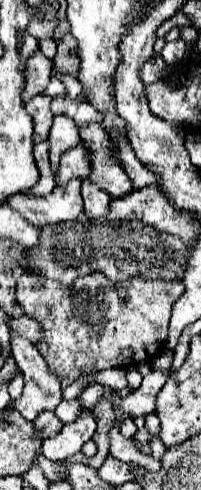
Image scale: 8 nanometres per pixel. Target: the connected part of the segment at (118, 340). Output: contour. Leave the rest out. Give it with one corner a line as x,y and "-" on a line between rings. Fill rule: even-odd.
26,272
26,274
22,274
22,276
18,278
18,282
16,282
16,300
18,300
18,304
22,304
24,314
26,314
26,316
32,316
32,318
36,318
36,320
40,320
42,326
44,326
44,338
42,338
42,342
40,342
36,348
38,348
40,354
44,356
44,360
46,360
48,368
52,370
52,374
60,380
62,388
70,386
70,384
72,384
78,376
82,376
82,374
94,374
94,372
108,370
108,368
130,368
130,366
138,366
140,362
152,362
152,360
164,350
164,342
166,342
166,336
168,336
170,308
172,308
172,302
174,302
182,292
184,292
184,282
182,282
182,280
148,280
148,278
142,278
140,274
136,274
136,276
128,278
126,282
122,282
120,286
110,286
110,290
106,290
106,294
102,294
96,302
90,302
88,290
78,290
76,286
62,286
60,282
50,280
50,278
42,276
42,274
38,274
38,272

